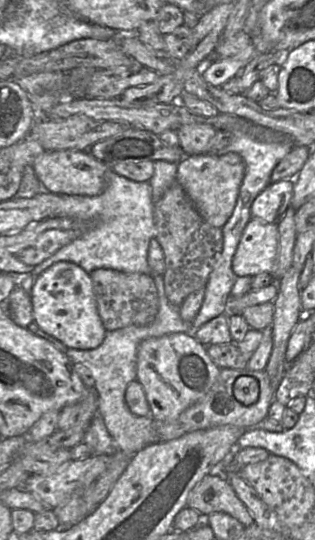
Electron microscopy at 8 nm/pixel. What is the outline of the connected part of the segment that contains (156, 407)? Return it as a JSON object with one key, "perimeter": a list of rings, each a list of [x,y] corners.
{"perimeter":[[[171,333],[143,340],[137,350],[136,379],[142,385],[154,420],[168,421],[204,397],[215,384],[220,368],[192,333]]]}

